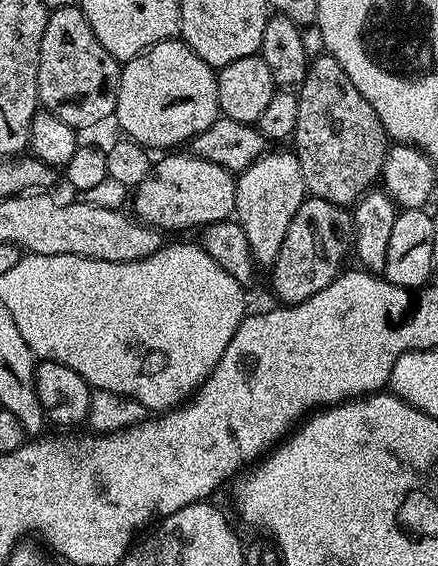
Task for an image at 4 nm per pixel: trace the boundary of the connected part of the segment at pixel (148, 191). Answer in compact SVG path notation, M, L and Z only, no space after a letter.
M168 153L165 159L153 162L146 181L134 188L136 195L135 218L151 223L161 233L188 231L191 227L203 229L209 223L232 219L236 209L236 175L214 165L214 161L202 161L191 153Z

